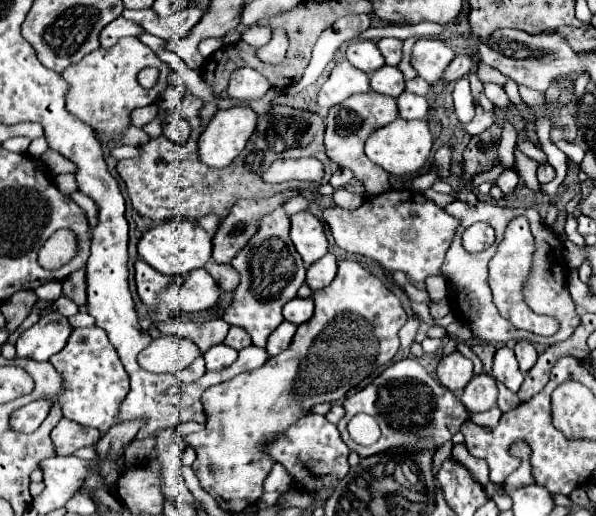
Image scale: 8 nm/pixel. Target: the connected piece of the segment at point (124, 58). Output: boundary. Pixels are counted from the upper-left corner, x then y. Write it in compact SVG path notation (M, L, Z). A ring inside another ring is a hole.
M125 37L109 49L97 49L85 55L85 59L75 63L73 67L69 67L69 71L63 71L61 75L71 85L67 95L69 111L73 111L73 115L79 115L81 121L89 123L89 127L101 133L101 141L119 141L121 131L131 125L129 113L137 107L155 103L159 93L167 87L169 73L171 67L163 63L147 45L143 45L137 37ZM145 67L159 69L159 79L153 89L145 89L137 83L137 73Z

